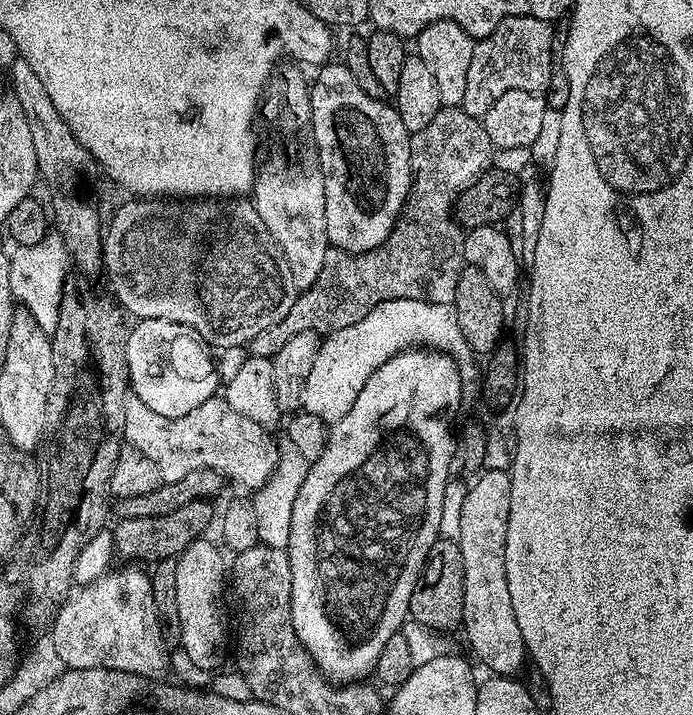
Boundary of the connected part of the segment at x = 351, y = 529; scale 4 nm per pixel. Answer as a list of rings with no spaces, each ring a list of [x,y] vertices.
[[[433,350],[400,352],[378,366],[370,378],[366,378],[366,386],[362,386],[358,398],[354,398],[354,406],[350,406],[346,418],[331,425],[321,456],[309,463],[302,490],[298,490],[298,498],[294,498],[294,511],[290,517],[290,542],[286,549],[292,575],[292,620],[298,638],[316,667],[336,685],[350,684],[367,677],[364,675],[367,672],[369,675],[375,669],[378,654],[382,654],[382,646],[386,646],[389,638],[401,631],[409,619],[410,594],[414,594],[414,586],[424,568],[430,546],[434,546],[440,536],[443,492],[450,479],[450,458],[458,449],[454,432],[452,436],[452,419],[460,408],[464,391],[466,385],[460,377],[459,367],[447,353]]]

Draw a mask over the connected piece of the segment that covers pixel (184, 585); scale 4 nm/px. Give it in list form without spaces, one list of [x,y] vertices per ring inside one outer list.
[[[208,538],[195,540],[193,544],[188,545],[188,549],[175,557],[175,562],[174,586],[178,593],[178,622],[182,626],[180,648],[190,654],[190,662],[194,662],[194,666],[211,673],[221,667],[220,655],[224,652],[224,620],[220,617],[220,607],[226,604],[226,562],[224,566],[219,550]]]

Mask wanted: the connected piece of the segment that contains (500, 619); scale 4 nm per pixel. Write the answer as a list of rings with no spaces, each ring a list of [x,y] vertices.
[[[502,470],[481,471],[467,485],[468,493],[463,503],[461,536],[458,539],[462,550],[464,571],[464,623],[462,632],[468,635],[472,652],[497,676],[515,677],[519,668],[526,664],[522,642],[522,630],[514,622],[514,606],[510,602],[510,586],[506,586],[506,526],[510,518],[510,486],[512,478]]]

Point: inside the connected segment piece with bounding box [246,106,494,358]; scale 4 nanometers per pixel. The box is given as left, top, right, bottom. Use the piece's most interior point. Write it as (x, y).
(424, 257)

